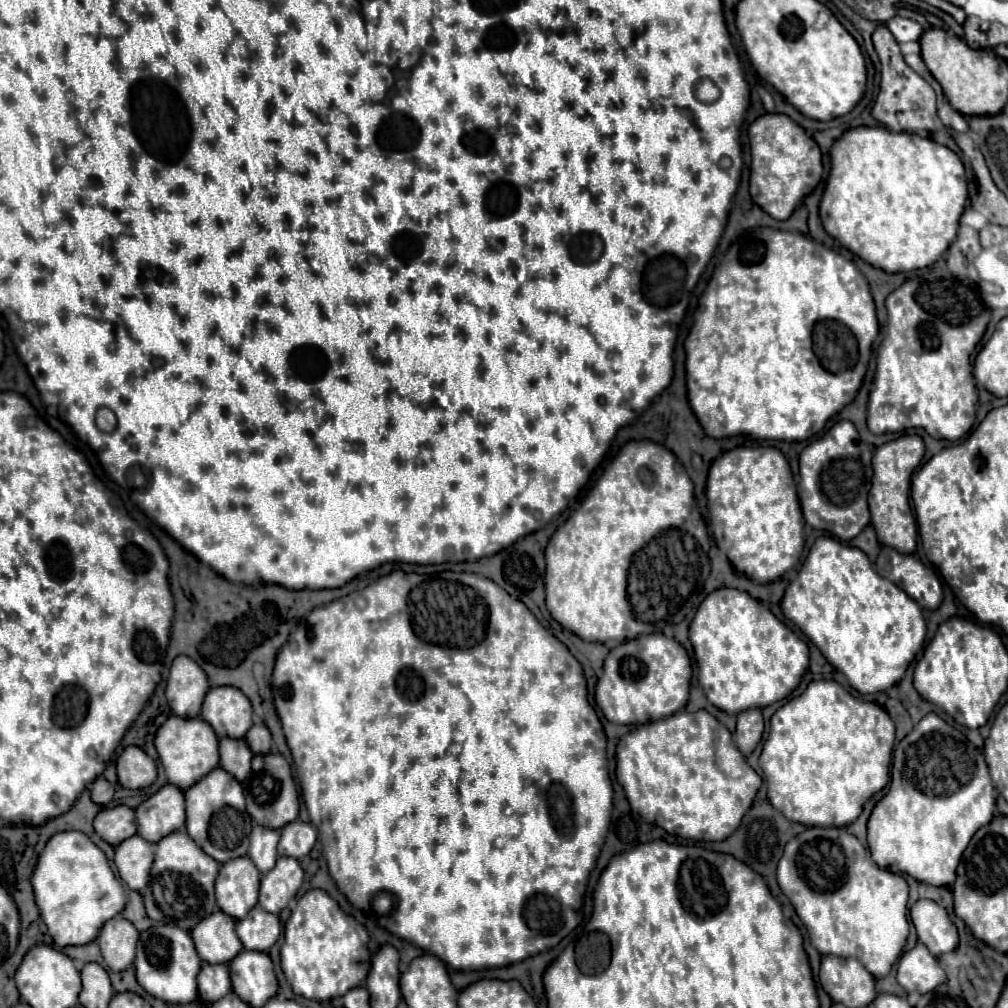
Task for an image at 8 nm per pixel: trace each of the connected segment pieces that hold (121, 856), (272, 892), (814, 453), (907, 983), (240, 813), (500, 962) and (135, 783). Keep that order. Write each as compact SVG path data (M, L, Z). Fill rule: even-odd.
M131 836L115 846L115 866L119 876L127 882L131 890L143 890L149 880L149 870L153 864L153 844L141 840L141 836Z
M281 856L273 870L263 874L259 888L259 906L271 914L279 914L297 894L303 882L303 868L297 860Z
M849 420L833 424L821 438L799 454L799 502L809 526L825 530L839 540L855 538L869 524L867 496L871 488L873 446L865 444Z
M915 944L897 964L897 982L905 992L925 994L945 982L945 972L923 944Z
M221 766L213 768L213 772L205 774L197 784L185 790L185 806L187 806L185 830L189 838L205 854L215 858L217 862L227 862L247 854L251 816L245 812L245 798L237 778L229 776L229 772L225 772Z
M393 570L387 576L381 576L377 582L351 592L349 596L343 596L339 600L329 602L327 606L319 606L315 610L311 610L299 624L297 628L291 632L287 644L281 648L281 652L277 654L277 662L275 662L275 670L273 670L273 696L275 696L275 708L277 708L277 716L281 720L281 728L285 732L295 768L297 768L297 778L301 784L301 792L303 792L303 800L307 806L307 812L311 822L317 826L318 840L322 845L322 854L329 866L329 874L335 880L339 892L345 894L345 898L349 900L351 906L363 910L365 914L373 916L373 920L381 926L387 928L391 934L413 942L415 946L423 948L425 952L431 952L433 956L437 956L439 960L443 960L447 966L455 968L455 970L481 970L481 968L499 968L499 966L507 966L519 960L525 960L541 950L549 950L555 944L559 944L563 938L574 930L582 921L582 898L587 886L587 878L589 872L595 866L595 860L601 852L601 846L605 842L607 836L607 828L609 828L609 820L611 820L611 798L613 798L613 788L611 788L611 780L609 780L609 772L607 772L607 758L605 758L605 732L603 726L595 714L595 710L589 706L587 702L587 682L583 676L583 668L581 664L575 660L575 656L567 650L567 646L563 642L559 642L549 630L545 630L539 620L531 614L531 610L521 602L521 600L513 600L501 586L497 586L493 580L483 578L479 574L471 574L471 572L441 572L441 574L417 574L411 576L405 574L401 570ZM395 634L401 634L403 638L397 640Z
M127 746L117 758L117 780L125 788L145 788L157 778L157 764L139 746Z

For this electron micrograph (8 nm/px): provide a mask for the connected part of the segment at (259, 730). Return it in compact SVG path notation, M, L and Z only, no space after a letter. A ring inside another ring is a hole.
M253 724L245 734L245 742L255 754L267 754L271 750L271 732L265 724Z

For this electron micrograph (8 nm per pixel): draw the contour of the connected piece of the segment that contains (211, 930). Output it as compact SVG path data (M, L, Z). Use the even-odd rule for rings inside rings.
M217 910L191 930L197 954L209 964L227 964L243 950L235 936L235 920Z

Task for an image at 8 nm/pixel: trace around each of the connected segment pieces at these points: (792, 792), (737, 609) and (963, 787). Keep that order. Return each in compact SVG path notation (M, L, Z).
M813 680L803 694L785 702L773 716L763 744L759 766L767 778L767 798L785 818L805 826L847 826L859 814L867 798L889 782L895 726L887 710L861 700L835 680Z
M737 588L713 590L701 602L689 626L689 640L693 644L695 660L699 666L699 684L707 700L729 714L737 714L747 708L763 708L767 704L783 700L797 688L801 676L809 666L807 644L791 628L777 620L769 608Z
M935 712L921 718L919 724L897 744L893 752L891 782L887 794L873 806L867 822L867 844L871 858L881 868L905 872L919 882L933 886L951 886L957 878L957 864L977 828L989 824L995 812L995 786L991 782L983 752L969 738L947 724Z

